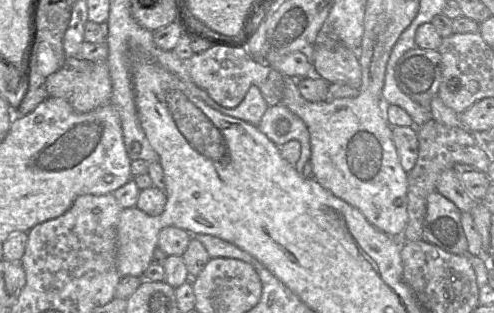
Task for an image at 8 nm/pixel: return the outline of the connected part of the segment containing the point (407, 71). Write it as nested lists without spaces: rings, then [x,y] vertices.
[[[415,47],[397,61],[395,79],[399,89],[424,107],[438,94],[442,75],[442,60],[437,49]]]

